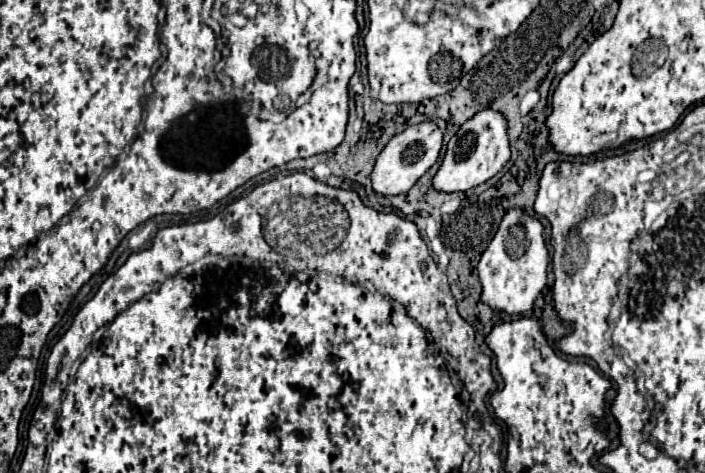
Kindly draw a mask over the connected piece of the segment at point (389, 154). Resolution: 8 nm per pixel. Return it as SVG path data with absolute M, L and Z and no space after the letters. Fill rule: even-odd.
M418 123L394 135L376 159L372 171L372 189L382 197L406 193L436 163L440 147L442 147L442 133L434 123Z

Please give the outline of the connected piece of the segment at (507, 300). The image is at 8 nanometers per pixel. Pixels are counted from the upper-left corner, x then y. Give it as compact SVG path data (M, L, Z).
M510 209L488 249L482 253L478 263L478 277L482 283L482 303L496 311L504 311L508 315L522 315L532 311L536 297L546 287L546 269L548 269L548 249L544 241L544 227L540 221L526 217L520 219L524 211Z

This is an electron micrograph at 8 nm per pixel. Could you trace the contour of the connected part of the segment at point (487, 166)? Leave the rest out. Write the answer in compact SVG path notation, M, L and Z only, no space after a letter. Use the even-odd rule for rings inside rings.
M480 111L472 119L468 119L458 133L448 141L446 155L438 173L432 179L432 187L440 193L458 193L470 191L476 185L492 179L506 163L510 161L506 119L498 115L498 111Z

